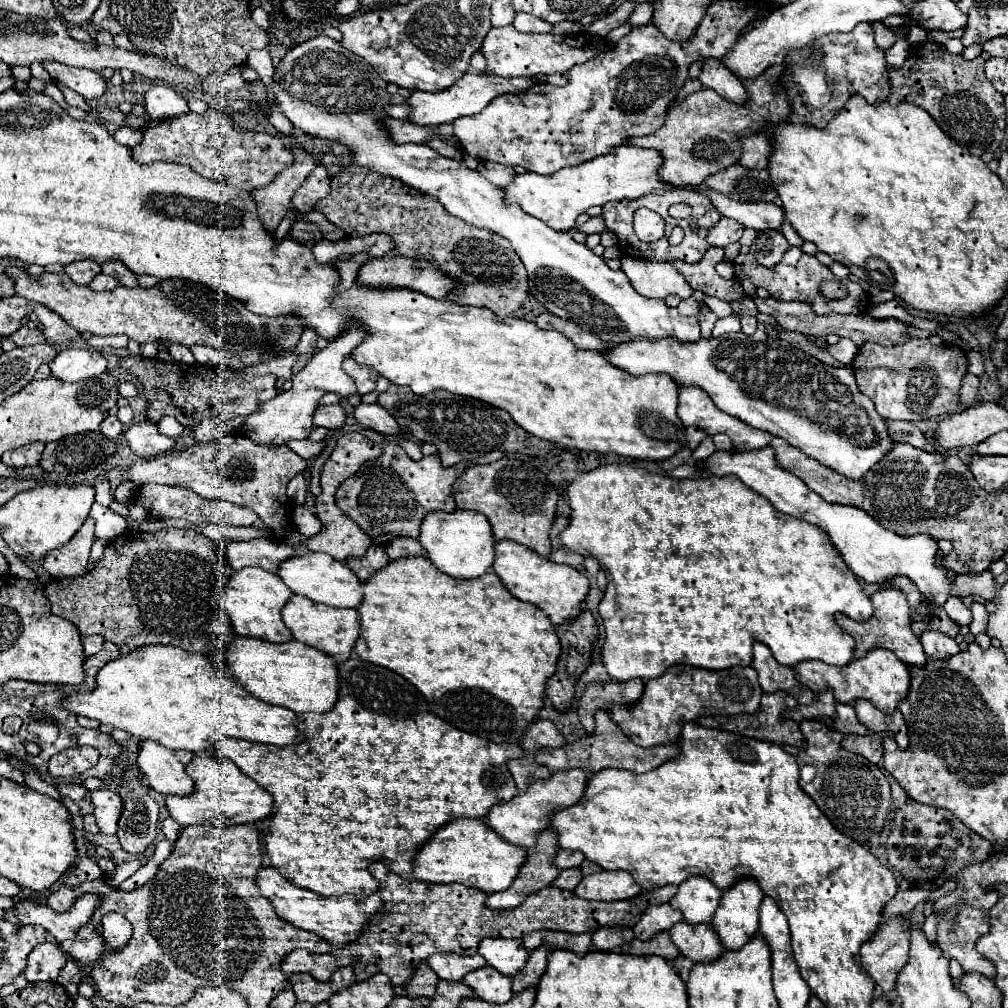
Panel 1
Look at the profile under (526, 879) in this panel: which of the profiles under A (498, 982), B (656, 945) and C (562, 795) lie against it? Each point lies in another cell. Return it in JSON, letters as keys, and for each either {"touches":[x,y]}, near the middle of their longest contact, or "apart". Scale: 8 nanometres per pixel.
{"A":"apart","B":"apart","C":{"touches":[539,833]}}

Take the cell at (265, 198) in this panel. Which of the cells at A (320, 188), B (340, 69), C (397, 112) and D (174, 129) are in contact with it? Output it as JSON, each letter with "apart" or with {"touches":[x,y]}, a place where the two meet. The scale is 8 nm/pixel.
{"A":{"touches":[301,184]},"B":{"touches":[286,117]},"C":"apart","D":{"touches":[280,170]}}

